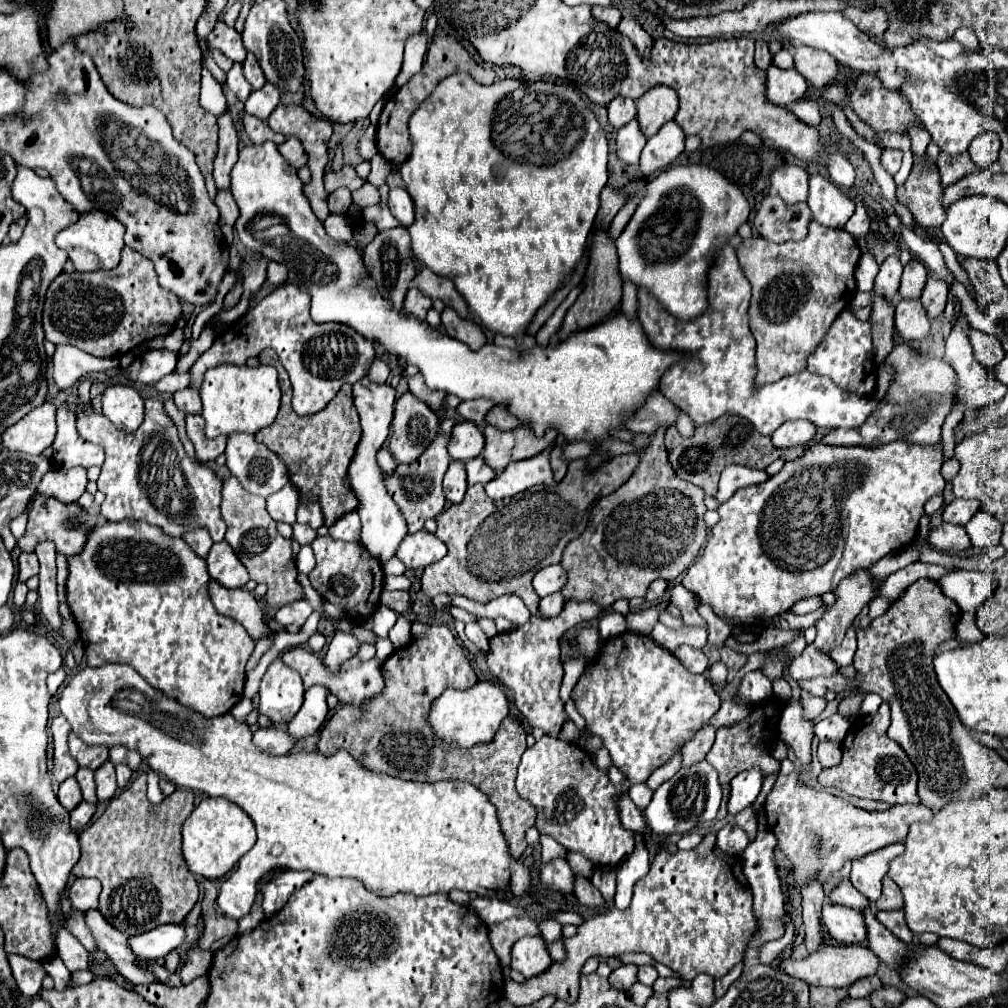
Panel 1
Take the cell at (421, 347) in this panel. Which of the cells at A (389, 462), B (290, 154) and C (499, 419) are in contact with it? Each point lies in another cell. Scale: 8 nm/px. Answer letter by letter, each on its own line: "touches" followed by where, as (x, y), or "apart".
A: apart
B: touches (284, 159)
C: touches (510, 411)

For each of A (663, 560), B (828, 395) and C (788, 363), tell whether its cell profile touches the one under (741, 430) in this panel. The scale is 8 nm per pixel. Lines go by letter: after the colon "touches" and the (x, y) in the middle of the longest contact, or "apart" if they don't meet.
A: touches (674, 470)
B: touches (739, 416)
C: apart

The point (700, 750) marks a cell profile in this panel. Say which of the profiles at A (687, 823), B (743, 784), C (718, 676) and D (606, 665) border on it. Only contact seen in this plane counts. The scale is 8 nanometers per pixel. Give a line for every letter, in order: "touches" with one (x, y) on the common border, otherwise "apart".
A: touches (693, 763)
B: apart
C: apart
D: touches (692, 736)

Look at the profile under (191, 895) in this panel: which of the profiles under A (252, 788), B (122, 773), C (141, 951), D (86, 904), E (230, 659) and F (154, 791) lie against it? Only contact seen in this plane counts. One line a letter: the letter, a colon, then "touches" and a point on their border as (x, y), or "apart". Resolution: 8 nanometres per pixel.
A: touches (187, 788)
B: touches (129, 781)
C: touches (155, 927)
D: touches (100, 885)
E: apart
F: touches (146, 791)

